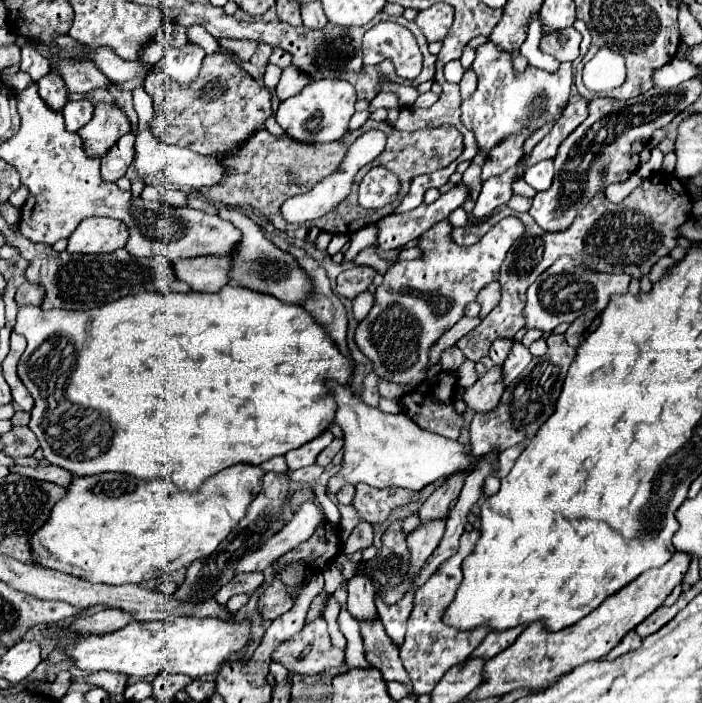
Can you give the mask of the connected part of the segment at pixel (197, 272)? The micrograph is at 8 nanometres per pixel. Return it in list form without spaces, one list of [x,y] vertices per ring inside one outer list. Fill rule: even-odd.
[[[224,256],[180,258],[172,262],[176,278],[186,282],[192,292],[218,292],[224,284],[228,284],[228,266],[230,258]]]

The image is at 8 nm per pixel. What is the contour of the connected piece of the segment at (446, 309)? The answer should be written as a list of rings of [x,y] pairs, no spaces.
[[[516,216],[502,218],[498,224],[490,228],[484,238],[472,246],[460,246],[452,240],[452,230],[454,226],[448,220],[442,220],[440,224],[434,224],[428,232],[424,232],[418,238],[418,248],[422,250],[422,256],[416,260],[408,262],[398,262],[394,264],[386,274],[384,282],[376,288],[376,302],[368,318],[360,322],[356,328],[356,344],[358,348],[366,354],[366,358],[372,362],[374,372],[388,382],[398,382],[398,384],[422,384],[426,380],[428,372],[428,354],[430,348],[436,344],[436,340],[450,330],[462,316],[466,304],[476,300],[476,294],[490,282],[500,278],[500,268],[502,262],[512,248],[512,244],[524,234],[524,224]]]

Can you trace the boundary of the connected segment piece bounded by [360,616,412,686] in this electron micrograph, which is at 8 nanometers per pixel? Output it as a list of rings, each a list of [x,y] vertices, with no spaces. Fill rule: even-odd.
[[[374,616],[372,620],[360,620],[360,634],[364,640],[366,660],[372,666],[380,668],[384,680],[386,682],[398,680],[412,686],[400,660],[400,646],[390,640],[390,636],[382,626],[380,616]]]

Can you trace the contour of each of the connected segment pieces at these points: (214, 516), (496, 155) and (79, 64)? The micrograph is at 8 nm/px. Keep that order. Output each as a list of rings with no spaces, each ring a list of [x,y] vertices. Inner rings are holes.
[[[242,462],[208,478],[196,492],[182,492],[168,480],[138,480],[122,472],[74,478],[66,498],[52,508],[48,522],[32,536],[34,562],[42,568],[102,584],[142,584],[188,568],[196,558],[212,554],[246,516],[250,502],[260,494],[262,476],[264,470],[260,466]]]
[[[524,130],[520,136],[510,136],[508,140],[500,142],[492,150],[492,154],[488,154],[488,158],[486,158],[484,166],[482,166],[482,180],[490,178],[490,176],[498,176],[498,174],[506,172],[510,166],[514,166],[524,156],[522,144],[530,134],[532,132]]]
[[[64,60],[60,64],[60,76],[64,78],[70,92],[88,92],[94,88],[104,88],[108,78],[90,60]]]

